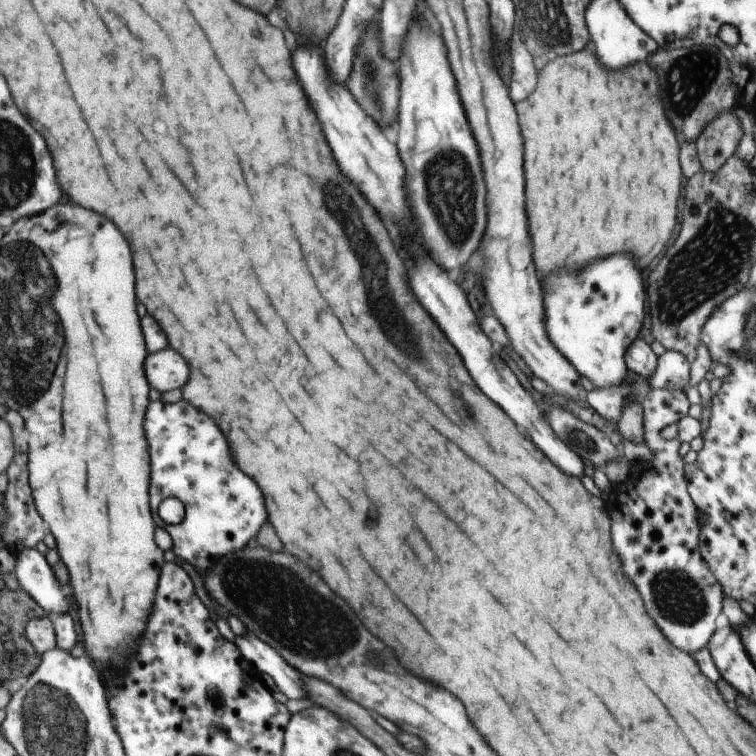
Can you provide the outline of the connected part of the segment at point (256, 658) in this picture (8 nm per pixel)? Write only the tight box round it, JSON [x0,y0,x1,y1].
[234,631,308,700]

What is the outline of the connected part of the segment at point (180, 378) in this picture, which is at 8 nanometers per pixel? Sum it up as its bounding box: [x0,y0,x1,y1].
[146,350,190,392]

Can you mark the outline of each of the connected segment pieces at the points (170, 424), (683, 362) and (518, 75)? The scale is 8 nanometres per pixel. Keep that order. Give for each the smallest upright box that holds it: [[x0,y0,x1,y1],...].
[[146,400,268,576],[650,351,691,389],[510,38,536,102]]

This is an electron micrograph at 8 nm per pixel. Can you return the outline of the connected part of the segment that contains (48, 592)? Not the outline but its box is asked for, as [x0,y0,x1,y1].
[13,548,71,616]

